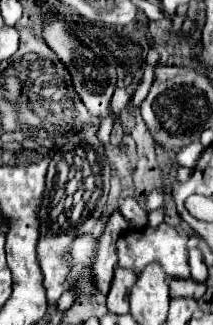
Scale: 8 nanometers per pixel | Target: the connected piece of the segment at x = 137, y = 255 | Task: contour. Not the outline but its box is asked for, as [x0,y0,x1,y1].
[117,224,189,278]

